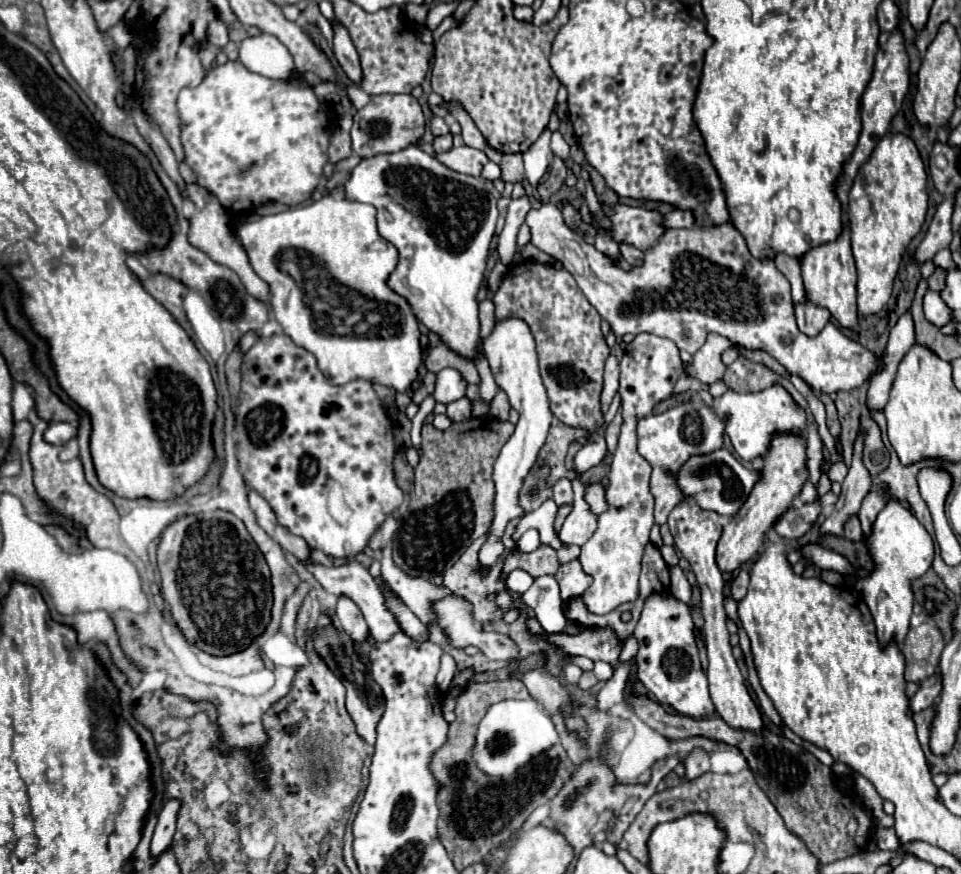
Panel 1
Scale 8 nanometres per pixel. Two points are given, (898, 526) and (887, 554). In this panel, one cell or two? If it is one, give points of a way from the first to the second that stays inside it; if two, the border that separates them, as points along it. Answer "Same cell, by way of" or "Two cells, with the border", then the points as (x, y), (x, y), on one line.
Same cell, by way of (897, 542)

